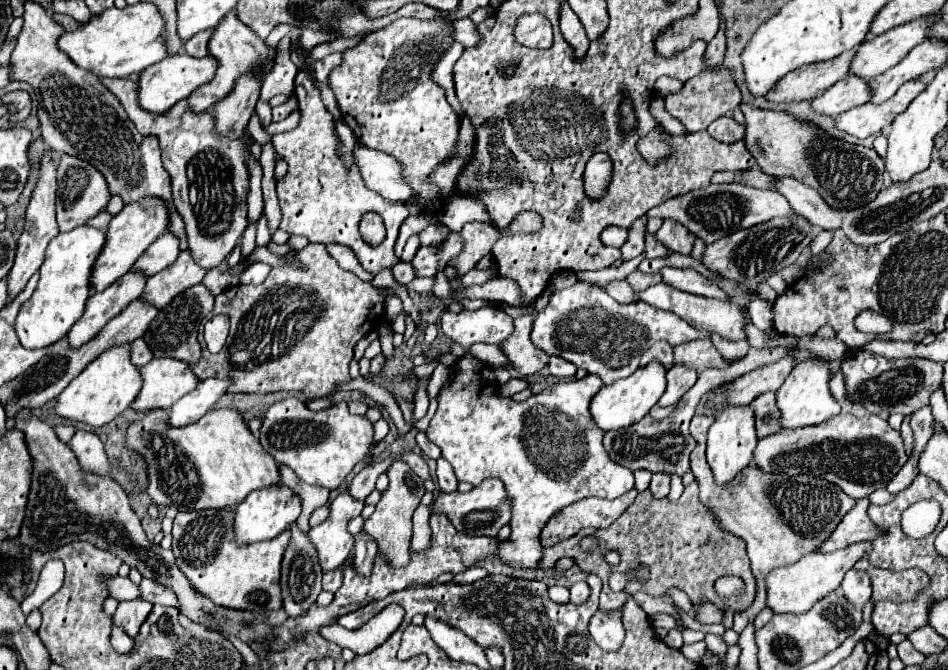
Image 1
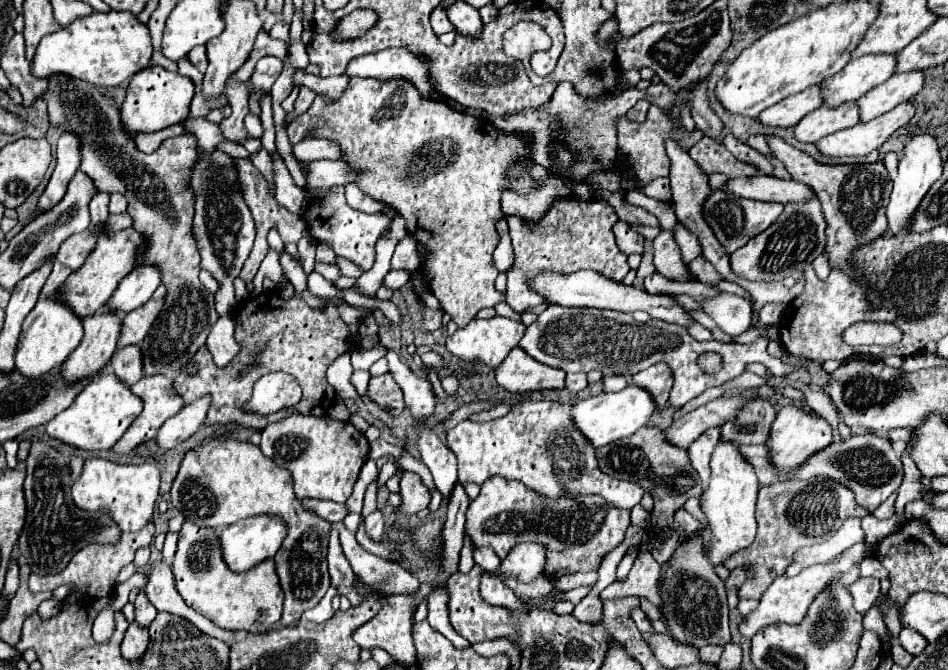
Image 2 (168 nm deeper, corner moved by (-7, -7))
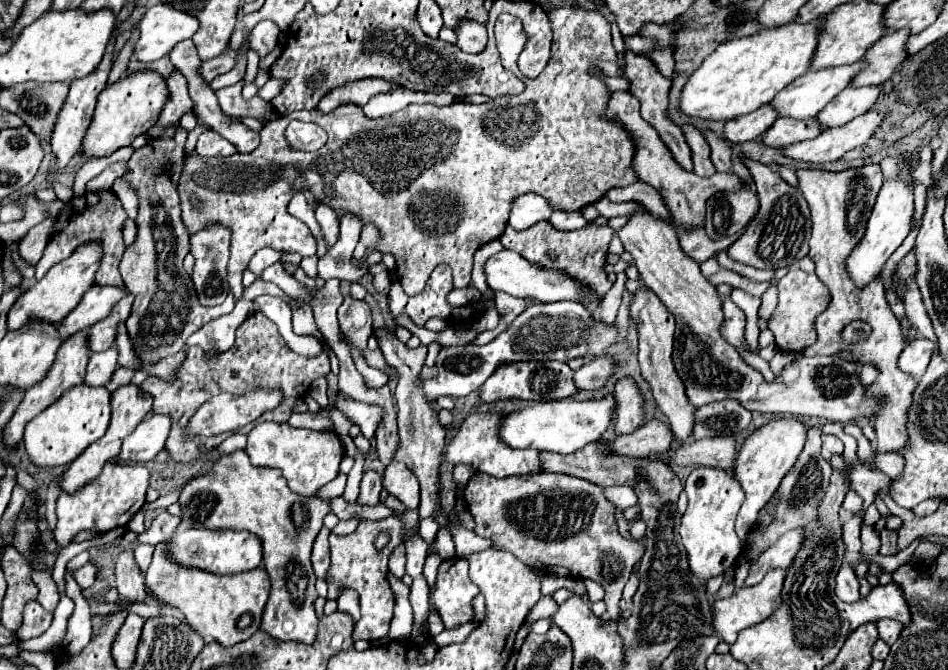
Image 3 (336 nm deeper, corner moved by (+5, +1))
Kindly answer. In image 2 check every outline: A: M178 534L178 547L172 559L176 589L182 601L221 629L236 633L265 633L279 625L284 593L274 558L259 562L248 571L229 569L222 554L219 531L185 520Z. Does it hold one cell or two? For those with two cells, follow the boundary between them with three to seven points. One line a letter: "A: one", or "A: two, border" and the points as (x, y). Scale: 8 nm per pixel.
A: one

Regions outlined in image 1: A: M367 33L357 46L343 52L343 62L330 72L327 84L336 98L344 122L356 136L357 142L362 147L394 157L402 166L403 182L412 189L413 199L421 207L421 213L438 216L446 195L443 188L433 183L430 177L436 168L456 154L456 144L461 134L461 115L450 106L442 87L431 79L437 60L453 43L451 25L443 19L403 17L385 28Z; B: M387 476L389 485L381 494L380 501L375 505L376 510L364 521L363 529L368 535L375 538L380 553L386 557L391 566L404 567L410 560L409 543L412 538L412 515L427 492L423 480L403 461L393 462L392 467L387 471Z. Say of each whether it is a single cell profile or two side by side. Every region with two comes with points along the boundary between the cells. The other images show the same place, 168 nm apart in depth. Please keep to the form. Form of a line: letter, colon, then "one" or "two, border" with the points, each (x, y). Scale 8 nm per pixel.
A: one
B: one

